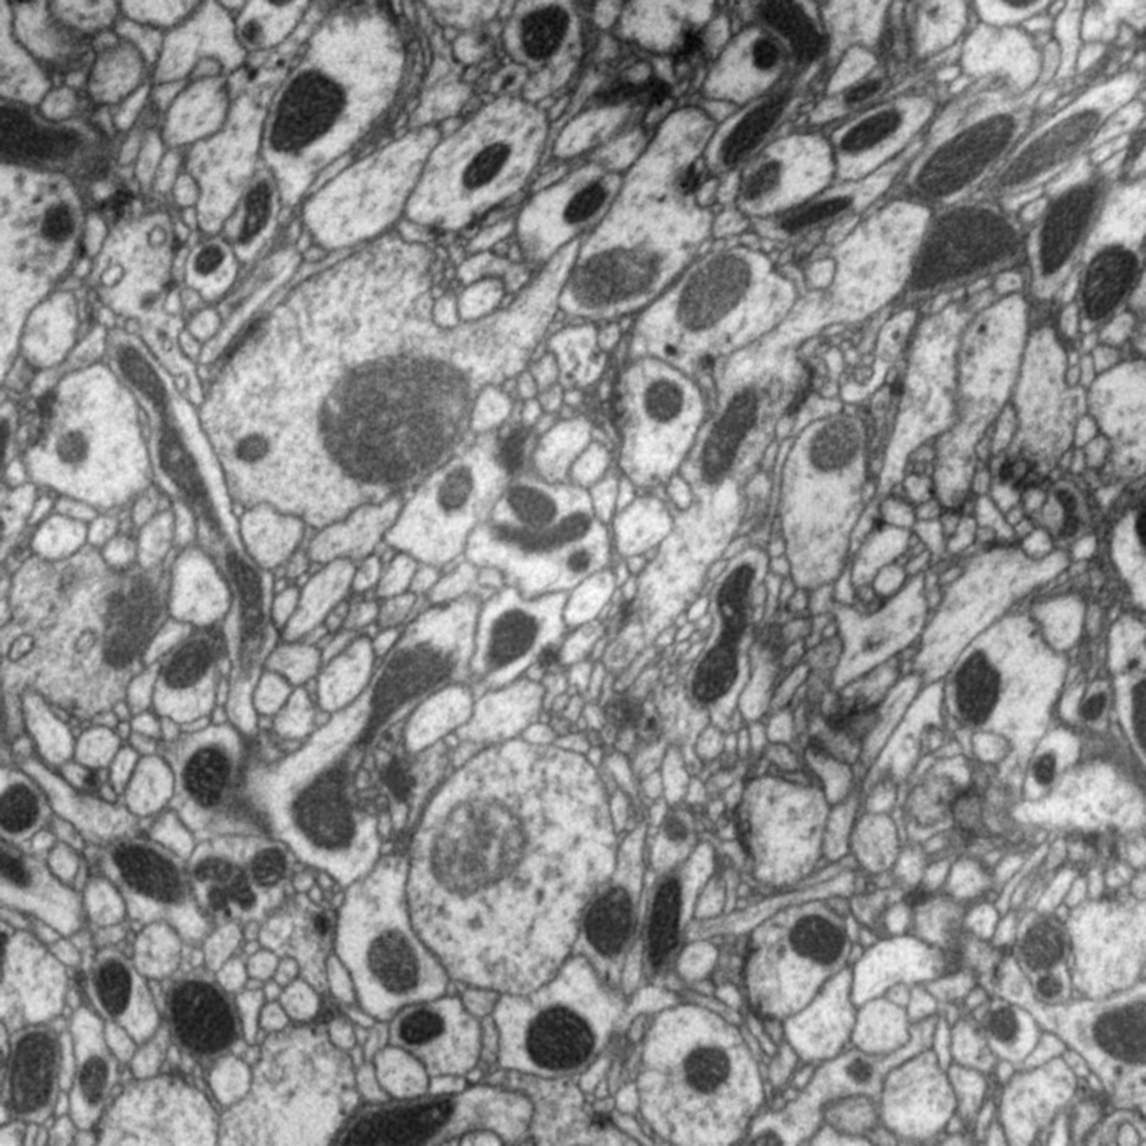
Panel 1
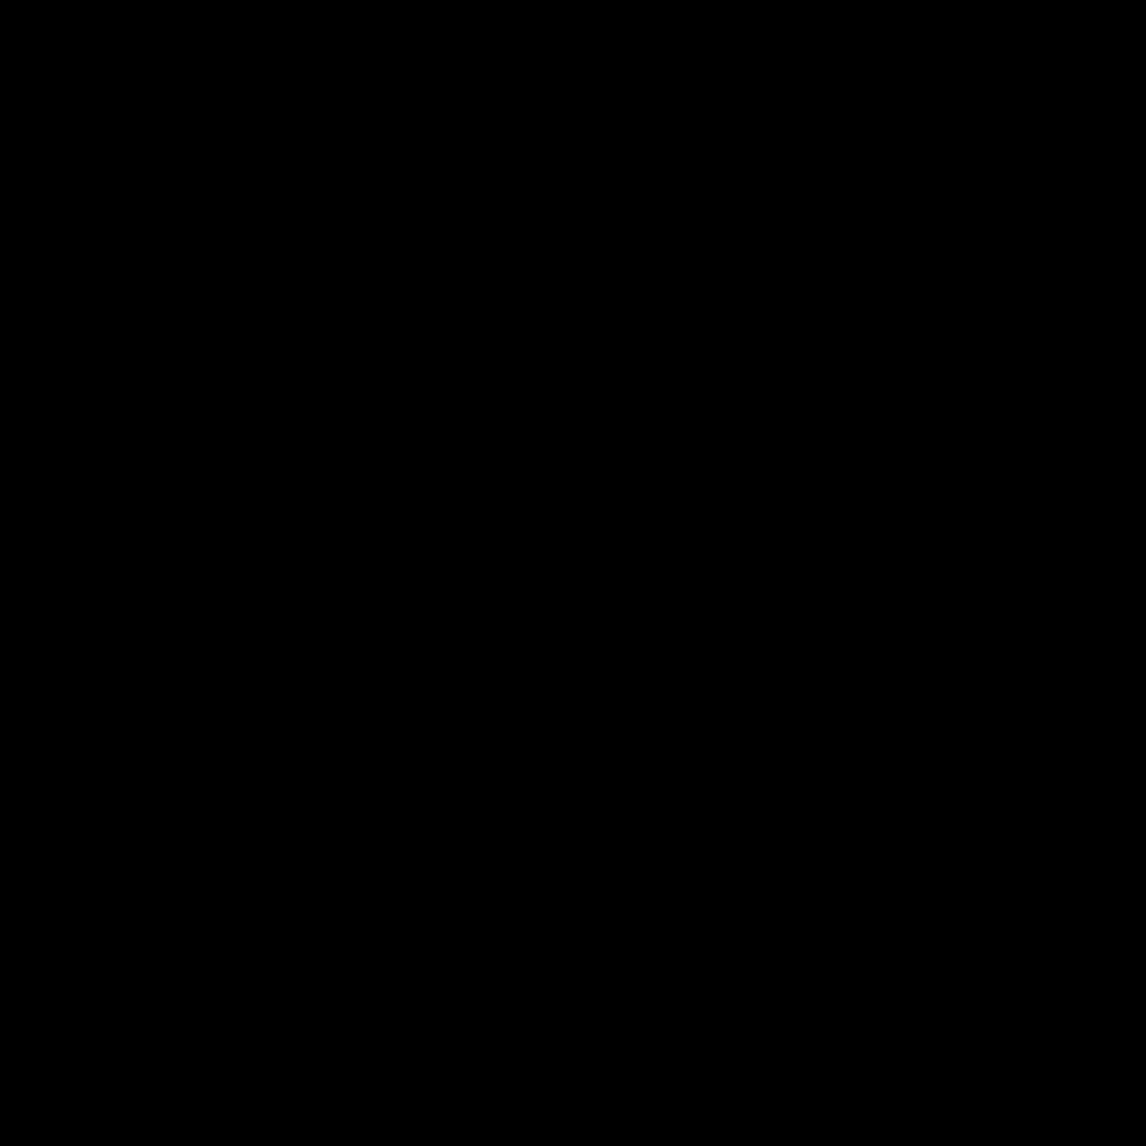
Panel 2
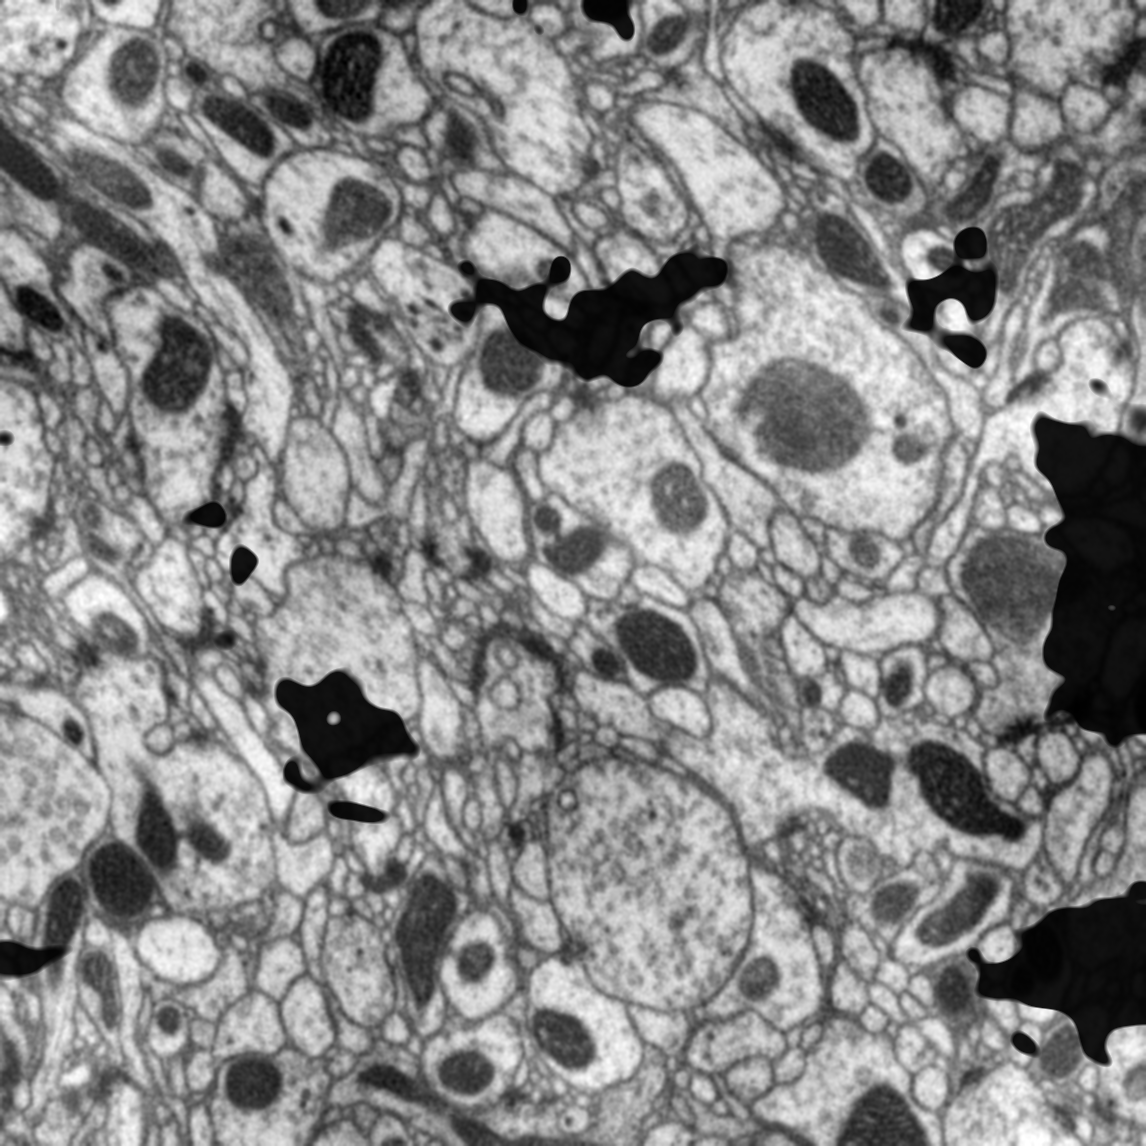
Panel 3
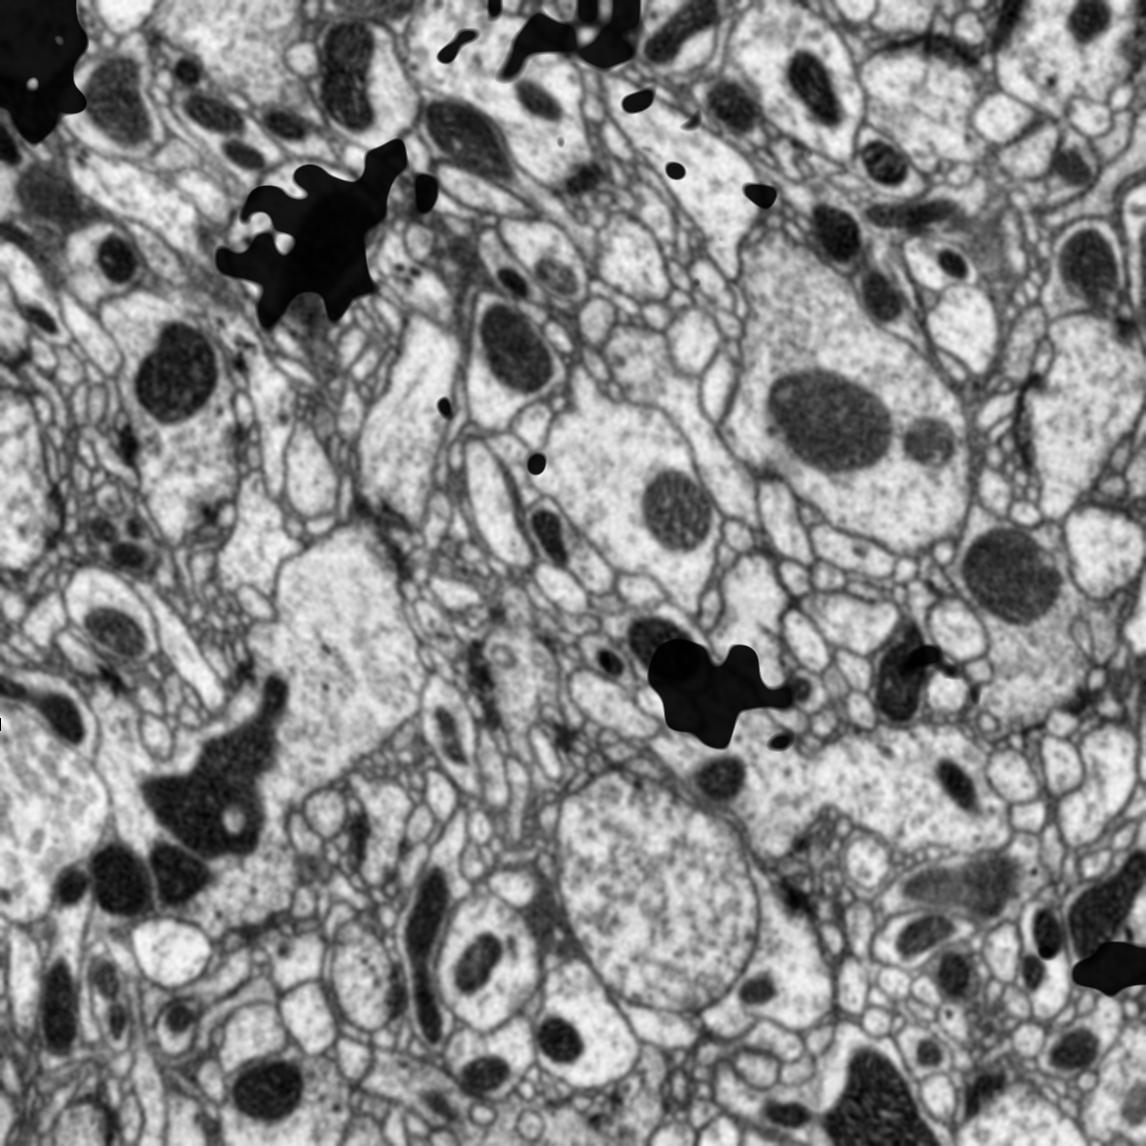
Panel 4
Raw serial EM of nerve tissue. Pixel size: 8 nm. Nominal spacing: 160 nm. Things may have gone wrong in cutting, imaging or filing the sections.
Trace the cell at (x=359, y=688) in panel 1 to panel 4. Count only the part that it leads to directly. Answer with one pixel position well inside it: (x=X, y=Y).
(x=802, y=639)

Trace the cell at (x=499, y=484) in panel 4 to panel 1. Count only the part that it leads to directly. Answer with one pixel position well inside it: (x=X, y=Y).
(x=642, y=525)

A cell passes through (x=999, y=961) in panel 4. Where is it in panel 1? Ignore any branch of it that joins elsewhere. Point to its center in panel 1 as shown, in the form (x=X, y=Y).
(x=157, y=950)

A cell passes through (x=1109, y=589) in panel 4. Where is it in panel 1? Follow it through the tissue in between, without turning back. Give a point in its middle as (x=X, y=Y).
(x=58, y=537)

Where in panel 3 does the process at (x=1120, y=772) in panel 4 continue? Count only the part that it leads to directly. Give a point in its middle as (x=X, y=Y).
(x=1072, y=813)

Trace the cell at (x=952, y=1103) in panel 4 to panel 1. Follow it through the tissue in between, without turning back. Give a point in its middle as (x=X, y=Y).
(x=229, y=1080)

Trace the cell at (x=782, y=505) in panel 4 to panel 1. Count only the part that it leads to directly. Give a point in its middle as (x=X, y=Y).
(x=326, y=590)

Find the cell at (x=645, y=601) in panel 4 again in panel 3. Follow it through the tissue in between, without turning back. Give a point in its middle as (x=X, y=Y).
(x=649, y=580)

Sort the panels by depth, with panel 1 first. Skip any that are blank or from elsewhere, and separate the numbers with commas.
1, 3, 4

